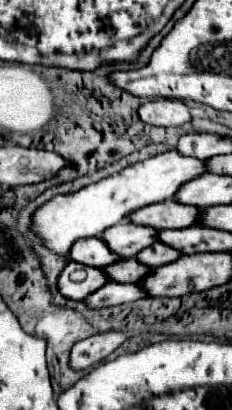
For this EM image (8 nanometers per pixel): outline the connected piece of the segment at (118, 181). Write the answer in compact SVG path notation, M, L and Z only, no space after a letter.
M166 151L146 161L134 163L92 185L86 185L80 191L66 193L66 195L54 195L48 203L44 203L42 207L34 211L30 229L34 231L34 235L42 241L42 245L48 251L68 259L68 251L76 239L98 237L102 235L104 229L124 221L132 211L152 205L152 203L172 199L182 183L202 175L204 171L206 171L204 161L178 155L176 151Z

